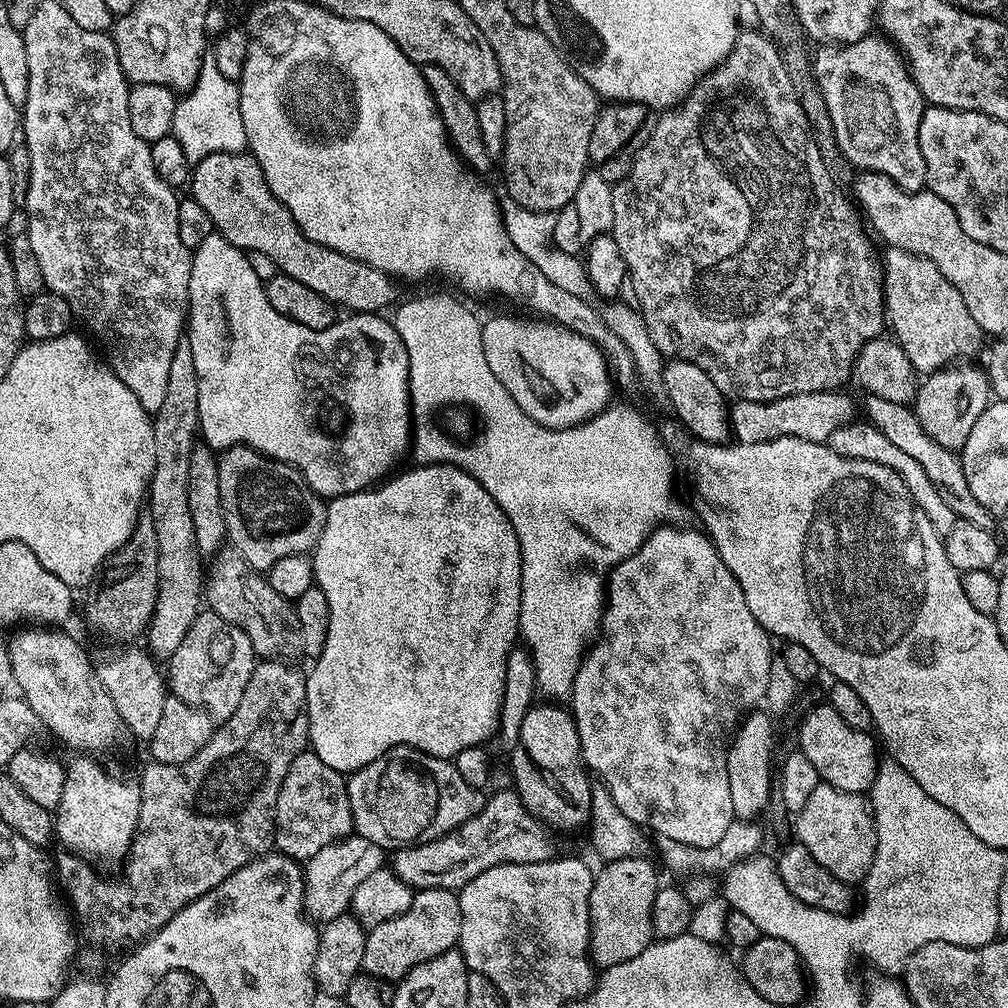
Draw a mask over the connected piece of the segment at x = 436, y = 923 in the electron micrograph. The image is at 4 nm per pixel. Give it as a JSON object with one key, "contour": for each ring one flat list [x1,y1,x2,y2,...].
{"contour":[[422,888,413,895,410,910,367,929,366,950,362,954,363,971,380,980,399,982,410,970,440,954,453,951,462,934,462,906,451,888]]}

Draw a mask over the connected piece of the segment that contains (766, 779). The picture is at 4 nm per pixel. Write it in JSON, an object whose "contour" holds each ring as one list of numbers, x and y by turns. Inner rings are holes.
{"contour":[[753,710,740,722,736,735,728,745,726,758,726,778,730,778,730,802,734,805,734,814,738,820,755,821,768,808,768,803,774,800,774,764,772,768,772,751,776,748,776,728,772,725,773,717,764,710]]}

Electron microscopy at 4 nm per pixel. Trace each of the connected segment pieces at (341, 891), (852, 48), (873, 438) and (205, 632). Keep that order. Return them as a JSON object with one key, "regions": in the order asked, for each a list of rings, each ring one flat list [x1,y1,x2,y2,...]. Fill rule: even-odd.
{"regions":[[[353,834,330,846,322,846,322,850,303,865,305,913,316,922,327,922,345,915,351,909,354,890,358,890,374,870,385,867,385,864,385,849,370,842,370,838]],[[869,34,853,44,820,46,815,50,814,79,826,102,826,110,830,110,839,155,844,155,858,170,877,172,890,178,902,190,925,191,928,175,926,158,922,158,922,146,918,146,918,126,922,122,926,101,912,81,908,65,896,45,883,35]],[[867,422,843,424,838,426,838,430,834,430,834,434,830,434,826,443,830,450,834,450,834,454,842,454,846,458,858,458,866,462,878,462,894,470,902,478,902,482,906,482,914,502,922,510,922,514,930,518,930,526,934,526,936,533,943,538,950,534,950,530,954,530,957,521,954,510,950,510,950,506,942,502,942,494,936,489,934,482,926,478,926,470,922,470,922,466,918,466,918,462,910,458,910,454,898,450,898,446,893,446,887,440,886,434,882,434,882,430,878,430,873,424]],[[201,611,196,621,186,630,182,646,174,650,166,664,166,683,171,695,190,706,198,706,210,714,213,721,223,722,238,710,246,682,256,669,258,657,250,646,250,638,238,626,226,622,217,612]]]}

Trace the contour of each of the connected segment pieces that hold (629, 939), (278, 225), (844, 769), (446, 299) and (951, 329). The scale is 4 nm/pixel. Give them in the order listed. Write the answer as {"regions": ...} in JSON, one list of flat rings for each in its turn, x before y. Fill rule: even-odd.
{"regions":[[[647,855,624,856,621,860,609,860,603,865,601,872,595,873,590,892,590,959,597,969,618,966,622,962,630,962,653,943,652,911,656,892,662,887,662,880,656,868,647,860]],[[247,151,218,152,202,158,191,169,191,188,191,199,196,200,206,214,210,214,215,231,249,254,257,252,270,258,277,273,295,278,297,282,302,282,302,286,310,286,314,294,322,294,322,298,335,304,337,309,352,314,380,314,385,311,383,308,391,309,397,303,398,284,393,277,374,270,374,266,366,266,366,262,346,258,346,254,338,254,338,250,330,250,302,234,290,210,274,198,262,174,262,166,258,166]],[[821,702,817,708,805,714,800,724,798,751,810,758,811,765,814,770,818,770,823,783,843,792,864,794,871,789,876,777,878,755,875,743,877,741,869,733,854,730,854,726,846,726,846,722,838,718,838,710,834,710,831,704]],[[420,296,417,300,408,300,401,303,395,309,394,323,402,342,406,346,406,358,408,359,408,389,412,399,412,415,414,417,414,431,410,445,410,456,417,465,421,464,453,464,461,468,466,474,470,474,498,502,498,506,506,514,506,518,514,526,514,534,518,538,520,547,520,569,522,570,522,582,520,583,520,636,532,654,532,661,536,667,536,687,541,697,552,702,564,702,571,697,574,678,580,669,580,663,584,661,586,649,590,641,597,635,600,626,600,617,604,614,606,603,606,577,612,569,619,566,630,554,634,554,644,545,648,535,654,529,671,525,680,516,680,504,676,501,676,492,672,487,676,484,676,472,674,457,668,451,663,440,660,439,657,429,648,425,648,420,640,412,627,408,624,404,613,403,607,409,605,418,587,420,585,424,579,424,573,428,547,428,530,418,510,398,510,390,494,378,494,370,490,370,490,362,486,362,486,354,482,350,482,324,476,316,464,304,459,304,452,296],[453,406,467,406,477,417,484,419,484,429,475,433,473,444,471,442,457,442,447,431,432,419,436,412,443,413]],[[888,248,882,256,884,274,884,310,886,324,897,344,902,346,906,358,915,366,917,373,927,374,947,368,957,362,967,361,986,340,986,333,966,310,962,294,930,262,918,254,910,254,901,248]]]}

